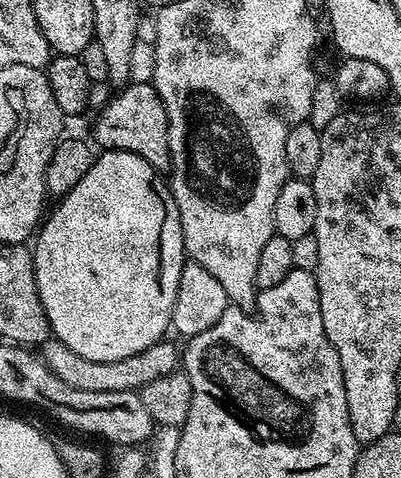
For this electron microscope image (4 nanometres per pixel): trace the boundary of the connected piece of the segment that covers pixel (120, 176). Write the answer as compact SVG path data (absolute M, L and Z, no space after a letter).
M104 149L93 158L90 173L86 173L86 177L82 177L82 181L78 181L78 185L74 185L74 189L70 189L70 193L57 203L60 204L53 209L52 216L50 211L43 220L34 239L36 247L34 246L32 251L38 293L46 309L46 317L52 326L52 335L63 341L70 349L74 349L74 353L90 357L90 361L122 361L122 357L134 357L134 353L142 353L142 349L150 349L150 345L161 342L167 336L164 334L169 334L172 325L174 297L178 297L178 281L182 277L182 269L186 262L182 225L171 186L166 182L165 176L134 153Z

